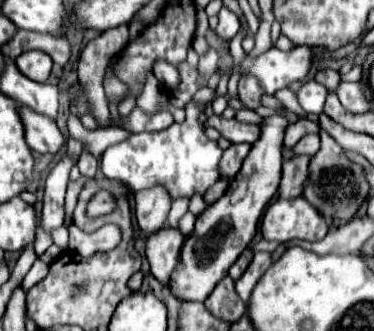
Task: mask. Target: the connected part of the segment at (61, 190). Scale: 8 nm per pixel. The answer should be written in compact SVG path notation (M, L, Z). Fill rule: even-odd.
M62 155L62 159L48 173L48 179L44 185L44 199L42 199L44 231L58 229L64 221L64 193L66 193L70 169L74 165L76 165L76 161L70 155Z

